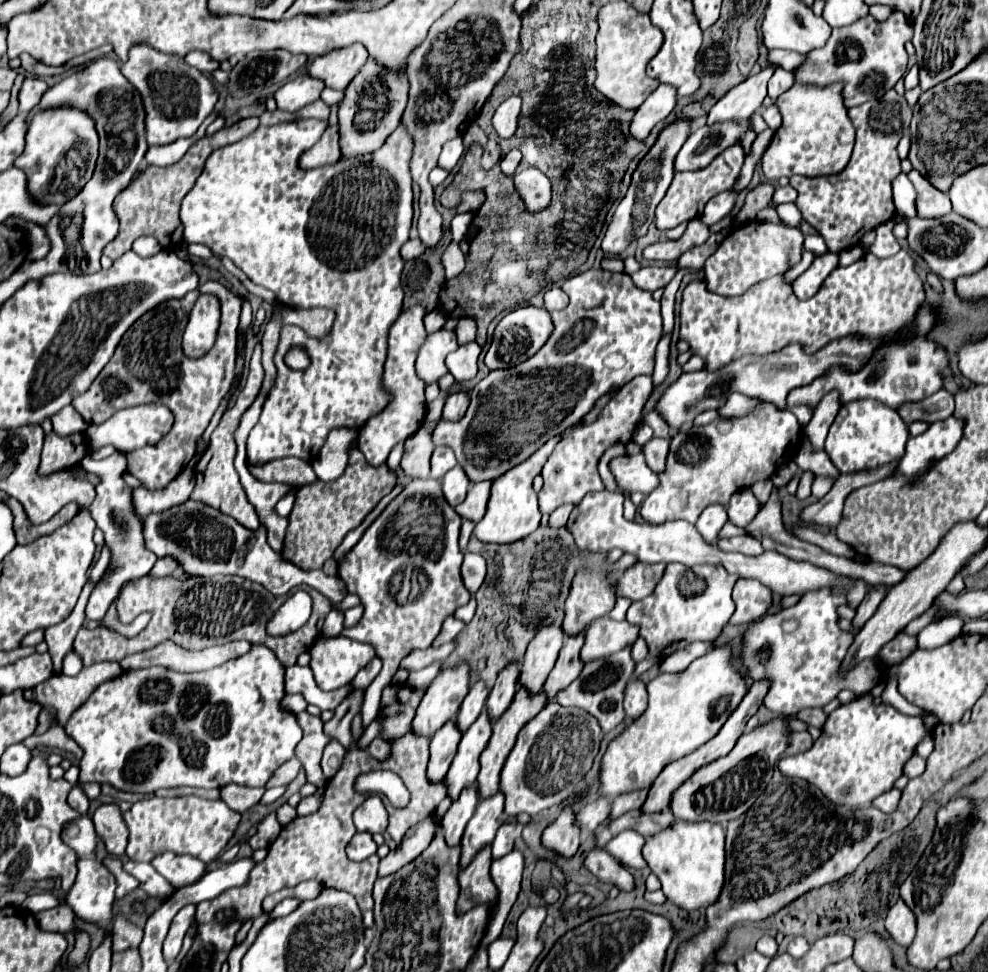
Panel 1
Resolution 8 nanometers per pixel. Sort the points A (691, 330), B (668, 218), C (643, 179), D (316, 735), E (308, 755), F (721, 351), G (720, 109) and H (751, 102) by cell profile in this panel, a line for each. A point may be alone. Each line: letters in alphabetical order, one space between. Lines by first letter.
A F
B
C
D E
G H

